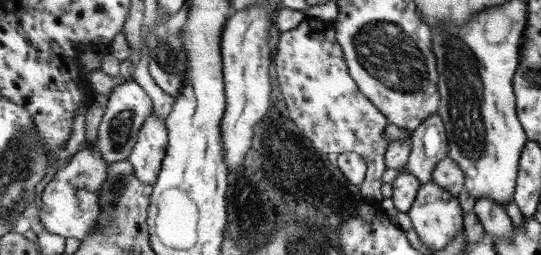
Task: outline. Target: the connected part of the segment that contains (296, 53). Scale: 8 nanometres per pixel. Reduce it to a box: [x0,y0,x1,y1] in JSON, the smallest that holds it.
[274,16,390,211]

